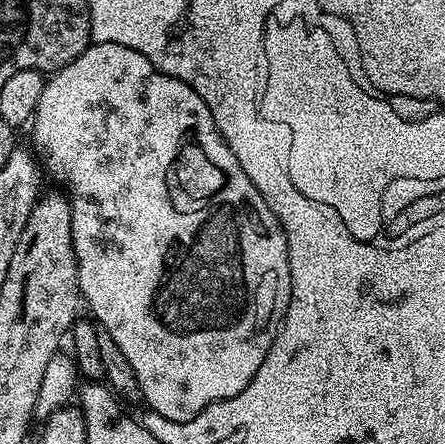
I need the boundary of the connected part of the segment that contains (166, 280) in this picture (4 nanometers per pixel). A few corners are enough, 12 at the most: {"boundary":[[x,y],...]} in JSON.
{"boundary":[[125,44],[34,149],[146,409],[241,393],[291,299],[205,100]]}

